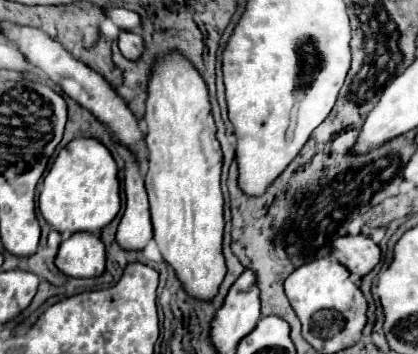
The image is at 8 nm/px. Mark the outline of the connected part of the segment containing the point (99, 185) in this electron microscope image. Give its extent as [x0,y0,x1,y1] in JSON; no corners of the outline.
[38,139,120,233]

